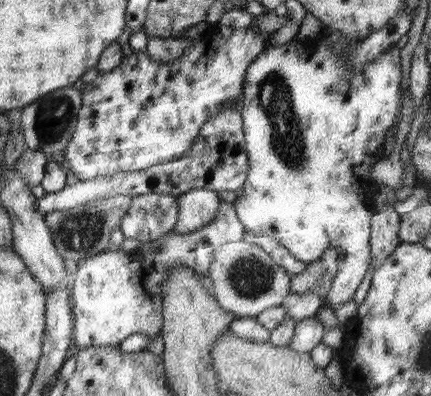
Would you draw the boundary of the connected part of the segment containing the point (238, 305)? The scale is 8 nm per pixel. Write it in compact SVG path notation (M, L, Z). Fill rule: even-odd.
M245 239L225 243L216 249L206 279L209 281L212 297L215 297L220 309L237 315L236 319L255 318L266 309L281 307L286 296L290 295L291 275L278 262L274 262L257 243Z

